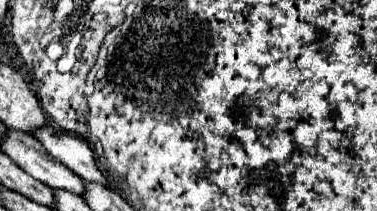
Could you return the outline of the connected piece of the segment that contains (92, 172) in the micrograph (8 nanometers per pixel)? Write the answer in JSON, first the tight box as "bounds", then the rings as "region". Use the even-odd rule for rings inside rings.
{"bounds":[37,126,109,188],"region":[[[45,126],[41,128],[41,132],[37,132],[37,140],[45,146],[45,150],[53,158],[63,162],[69,170],[73,170],[85,182],[95,182],[109,188],[109,182],[97,168],[95,156],[85,140],[75,138],[71,134],[63,134],[63,136],[53,136],[53,134],[55,130],[51,126]]]}

